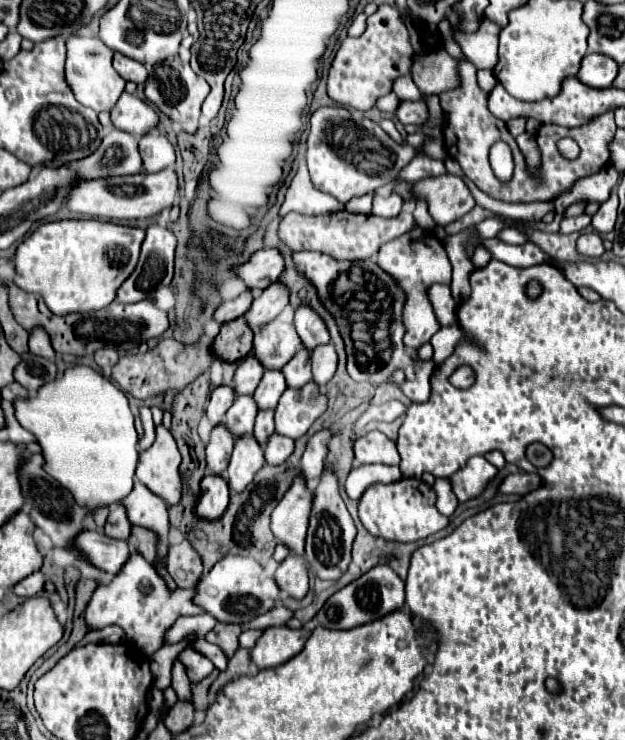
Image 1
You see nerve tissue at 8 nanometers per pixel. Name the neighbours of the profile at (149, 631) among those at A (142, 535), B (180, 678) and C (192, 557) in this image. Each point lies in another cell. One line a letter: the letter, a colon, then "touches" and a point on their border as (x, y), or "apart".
A: touches (142, 555)
B: apart
C: touches (186, 588)

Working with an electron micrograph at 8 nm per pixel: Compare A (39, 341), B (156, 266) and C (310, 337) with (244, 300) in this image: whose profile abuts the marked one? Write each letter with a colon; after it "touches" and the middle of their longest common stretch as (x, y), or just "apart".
A: apart
B: apart
C: apart

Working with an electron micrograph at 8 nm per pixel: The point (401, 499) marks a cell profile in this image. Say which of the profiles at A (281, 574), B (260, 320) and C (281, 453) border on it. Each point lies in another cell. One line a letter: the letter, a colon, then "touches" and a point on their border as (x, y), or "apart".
A: apart
B: apart
C: apart

